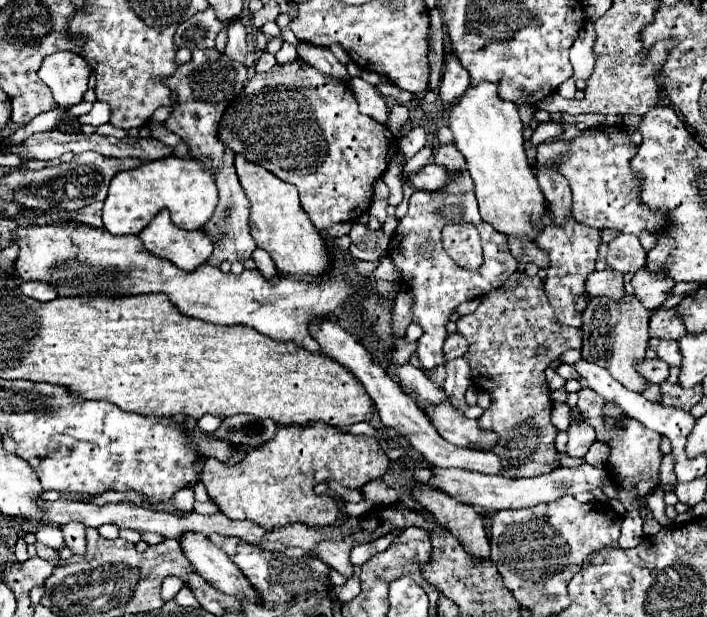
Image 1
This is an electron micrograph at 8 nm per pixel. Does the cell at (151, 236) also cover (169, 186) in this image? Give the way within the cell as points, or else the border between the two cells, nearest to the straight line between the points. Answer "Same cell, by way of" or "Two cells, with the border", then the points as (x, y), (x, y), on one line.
Two cells, with the border (139, 236), (152, 222), (152, 219), (155, 219), (156, 215), (160, 214), (161, 210), (169, 210), (171, 212), (171, 220), (180, 229), (203, 229)

